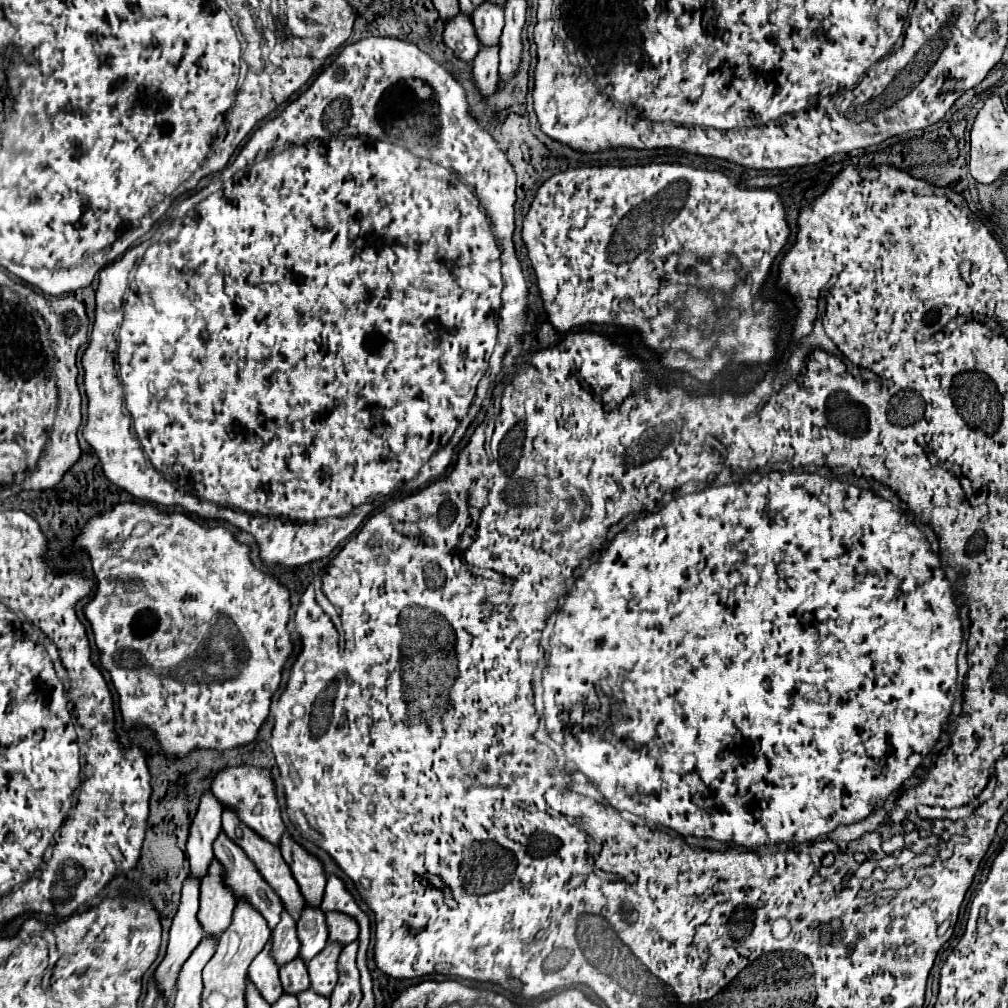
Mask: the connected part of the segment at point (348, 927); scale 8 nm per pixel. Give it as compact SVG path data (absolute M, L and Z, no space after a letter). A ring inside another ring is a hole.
M326 913L326 927L328 927L328 941L340 943L342 947L356 941L358 937L358 925L354 925L354 919L342 913Z

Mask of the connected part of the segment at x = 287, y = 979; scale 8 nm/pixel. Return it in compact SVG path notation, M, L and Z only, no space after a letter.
M294 959L294 963L286 963L286 967L280 967L280 981L282 989L288 995L298 995L310 987L310 979L306 975L306 965L302 959Z

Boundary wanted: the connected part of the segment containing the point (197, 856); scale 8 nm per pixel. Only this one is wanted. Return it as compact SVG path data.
M206 791L200 799L198 813L190 825L190 837L188 837L188 857L190 857L190 877L202 881L208 873L208 867L214 859L214 849L212 843L220 835L222 825L220 825L220 815L222 809L218 803L214 803L214 795Z

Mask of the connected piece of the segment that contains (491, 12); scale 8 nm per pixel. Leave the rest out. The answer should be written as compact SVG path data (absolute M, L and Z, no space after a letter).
M484 3L484 7L478 7L478 11L474 11L472 25L482 47L498 45L504 27L504 11L500 7L490 7L490 3Z

